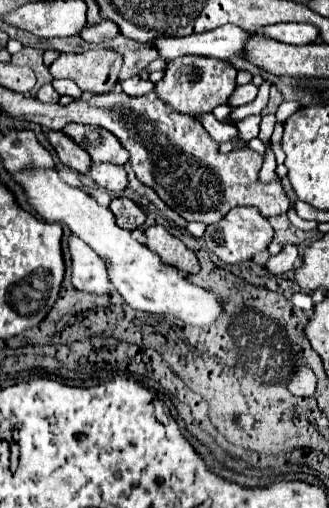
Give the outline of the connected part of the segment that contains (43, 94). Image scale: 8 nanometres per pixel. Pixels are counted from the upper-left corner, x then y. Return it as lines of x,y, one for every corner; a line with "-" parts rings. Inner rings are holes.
44,84
40,90
38,90
38,96
36,96
40,102
48,102
48,104
56,104
60,100
60,94
52,88
52,84

